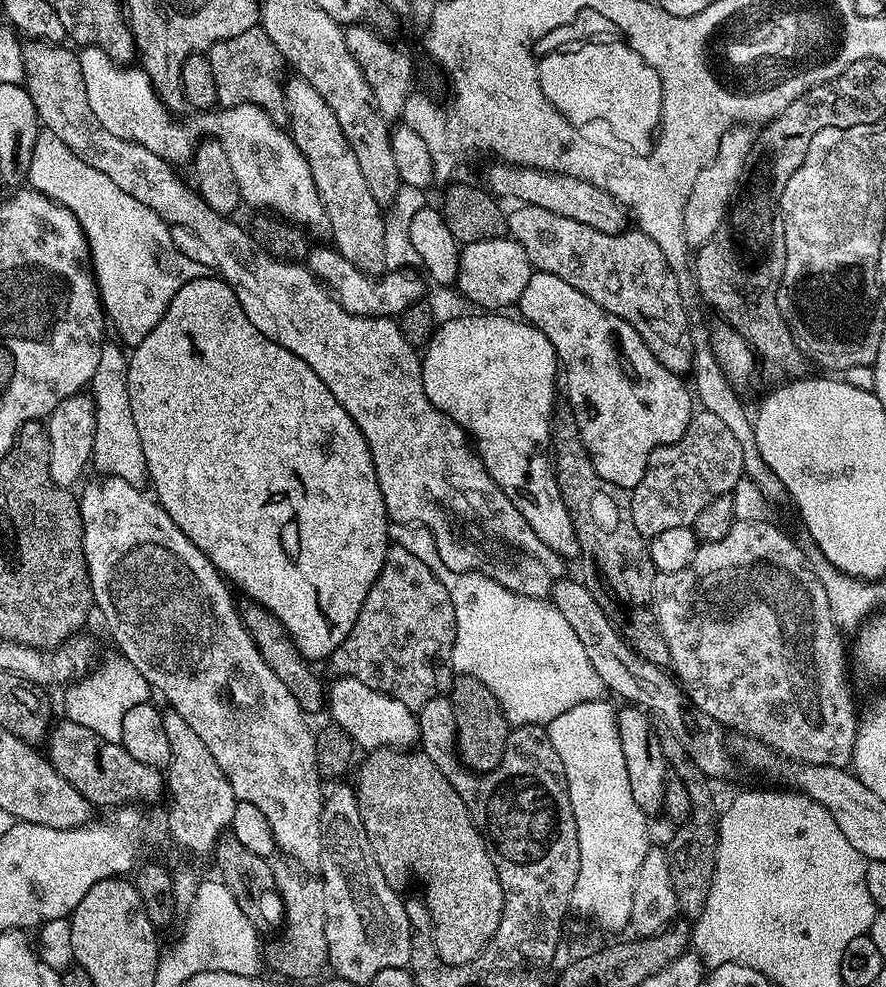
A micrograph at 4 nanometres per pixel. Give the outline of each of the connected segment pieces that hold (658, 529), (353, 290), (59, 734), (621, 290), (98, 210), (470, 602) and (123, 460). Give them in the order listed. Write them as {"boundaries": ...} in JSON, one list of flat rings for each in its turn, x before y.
{"boundaries":[[[693,411,684,437,654,450,642,482,631,489,632,517,638,534,651,538,662,534,662,530,674,530,674,526,695,525,705,506,710,506,714,498,729,495,744,475,744,455,738,438,715,414]],[[335,246,327,247,309,247,306,266,320,279,320,283,331,292,333,300,340,303,342,310,355,316,399,318,409,306,419,304,425,299,424,284,426,285,426,280,419,271,388,270,379,277,368,276,354,266,352,262,348,262]],[[61,718,53,723,46,741,46,755,62,778,66,778,66,782,70,782,70,786,91,800,93,805,100,807,101,804,115,810,156,804,165,799,166,776,161,769,146,766,146,762,138,762,138,758,130,758,120,743,102,738,94,734,94,730,86,730,86,726,78,726,73,720]],[[516,206,513,207,513,209,513,212,509,211,507,213,508,236,511,237,511,239,517,240,522,246,522,250,526,250,526,258,530,258,530,262,535,271,554,274,554,278,562,278,562,282,566,282,568,285,574,286,574,290,586,294,586,298,590,298,590,302,598,302,598,306,602,306,602,310,606,310,610,314,614,314,618,318,630,322,630,326,634,326,634,330,638,330,642,342,646,342,650,354,654,354,654,358,658,358,658,362,662,362,662,366,666,366,666,370,677,374,691,373,692,334,690,331,690,323,688,324,689,309,686,307,682,294,680,293,680,287,676,281,676,273,672,271,672,267,666,262,666,254,660,249,658,242,654,242,654,238,650,238,645,232,639,230,625,230,618,234,606,234,602,230,594,230,594,226,582,226,582,222,578,222,574,218,562,218,562,214,550,214,550,210,542,210,541,208]],[[47,130,38,134,27,183,32,191,46,194,66,206,84,227,90,271,96,278,107,319,120,335,121,345,136,348,138,342,158,326,174,294,178,294,186,282,209,275,207,263,199,264,180,252,172,237,173,229,157,212,150,210,150,206,142,206,138,198,130,198,126,190,118,190,118,186,114,186,106,174,94,170,94,166,86,166,58,134]],[[418,524,388,525,388,539,392,544,410,550,446,586,450,594,450,602,454,602,454,618,456,619,456,637,452,651,452,666,459,675,473,676,482,682,482,686,490,686,490,694,498,698,509,725,543,724,547,725,558,718,558,714,566,714,566,710,574,710,574,706,582,706,582,702,594,702,605,695,606,689,602,678,598,678,598,670,590,666,590,658,586,658,586,650,582,642,578,642,578,634,562,618,562,614,547,599,535,596,523,596,514,590,506,590,494,578,483,576,481,572,455,572,450,570,438,558,438,546,428,530]],[[105,343,90,385,90,395,95,402,95,438,90,464,99,475,120,477,124,482,140,488,147,483,148,467,130,405,128,356,122,351,117,343]]]}

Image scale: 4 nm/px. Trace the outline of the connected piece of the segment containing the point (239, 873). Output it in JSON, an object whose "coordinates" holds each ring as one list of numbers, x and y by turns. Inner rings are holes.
{"coordinates":[[231,834,221,836,214,849,215,856,216,868,220,871,218,879,233,894,238,909,261,933,265,934,271,928,279,929,284,923,284,907,282,894,278,894,278,886,274,882,274,870,269,857,250,854,250,850,246,850,246,846,242,846,242,842,238,842,238,838]]}

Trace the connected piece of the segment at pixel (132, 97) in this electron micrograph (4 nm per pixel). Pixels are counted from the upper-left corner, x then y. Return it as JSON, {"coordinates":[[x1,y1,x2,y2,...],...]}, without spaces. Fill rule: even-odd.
{"coordinates":[[84,46,78,55,90,110,94,110,94,118,98,118,110,134,132,144,146,146,146,150,158,154,173,166,187,165,205,137,218,139,226,154,230,154,230,166,234,166,234,178,238,178,240,199,245,205,253,204,256,210,279,214,312,234,329,231,328,215,324,213,324,203,314,186,314,178,302,150,298,150,292,140,292,133,272,120,260,105,204,110,192,114,189,120,180,121,161,102,160,93,152,87,152,79,142,70,128,72,132,70,110,59,103,48]]}

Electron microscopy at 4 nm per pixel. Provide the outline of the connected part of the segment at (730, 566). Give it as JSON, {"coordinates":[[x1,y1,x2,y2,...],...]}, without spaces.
{"coordinates":[[761,518,761,519,758,519,758,520,737,520,737,521,736,521,736,523,735,523,735,524,732,524,732,525,731,525,731,526,730,526,730,534,726,534,726,538,722,538,722,539,721,539,721,540,719,540,719,541,718,541,718,542,710,542,710,543,709,543,709,544,706,544,706,543,701,543,701,544,700,544,700,545,699,545,699,547,697,547,697,549,696,549,696,553,695,553,695,554,694,554,694,558,693,558,693,559,692,559,692,560,691,560,691,562,689,562,689,564,687,564,687,565,686,565,686,567,685,567,685,568,683,568,683,569,682,569,682,570,674,570,674,571,673,571,673,572,662,572,662,573,659,573,659,575,657,575,657,578,656,578,656,580,655,580,655,581,654,581,654,582,653,582,653,583,652,583,652,613,653,613,653,614,654,614,654,615,655,615,655,616,656,616,656,624,657,624,657,625,658,625,658,626,659,626,659,627,660,627,660,633,661,633,661,634,662,634,662,638,666,638,666,646,670,646,670,658,671,658,671,659,672,659,672,663,671,663,671,665,670,665,670,668,671,668,671,671,672,671,672,672,673,672,673,673,674,673,674,675,675,675,675,677,676,677,676,679,677,679,677,680,679,680,679,681,680,681,680,683,681,683,681,685,682,685,682,687,683,687,683,689,684,689,684,694,685,694,685,696,687,696,687,697,688,697,688,699,689,699,689,701,690,701,690,704,691,704,691,707,692,707,692,708,693,708,693,709,695,709,695,711,698,711,698,712,702,712,702,713,704,713,704,715,705,715,705,716,709,716,709,717,710,717,710,718,714,718,714,719,715,719,715,720,716,720,716,723,717,723,717,724,719,724,719,725,721,725,721,726,723,726,723,727,724,727,724,728,725,728,725,729,728,729,728,728,733,728,733,730,734,730,734,731,736,731,736,732,741,732,741,734,742,734,742,735,741,735,741,737,744,737,744,738,751,738,751,739,753,739,753,740,756,740,756,741,758,741,758,743,760,743,760,744,764,744,764,745,766,745,766,747,767,747,767,748,771,748,771,749,772,749,772,751,773,751,773,753,776,753,776,754,779,754,779,755,780,755,780,752,781,752,781,754,782,754,782,755,784,755,784,756,785,756,785,758,786,758,786,759,788,759,788,760,797,760,797,762,798,762,798,763,797,763,797,765,800,765,800,766,807,766,807,765,809,765,809,764,813,764,813,765,814,765,814,766,830,766,830,767,834,767,834,768,844,768,844,767,845,767,845,765,847,765,847,764,848,764,848,763,849,763,849,761,851,761,851,758,852,758,852,752,853,752,853,751,854,751,854,750,855,750,855,738,856,738,856,732,857,732,857,725,858,725,858,712,857,712,857,714,856,714,856,706,855,706,855,704,854,704,854,703,853,703,853,702,852,702,852,692,851,692,851,690,850,690,850,689,848,689,848,664,849,664,849,668,850,668,850,662,849,662,849,659,848,659,848,658,847,658,847,657,846,657,846,640,845,640,845,644,844,644,844,640,843,640,843,639,845,639,845,637,844,637,844,636,843,636,843,635,842,635,842,631,841,631,841,630,840,630,840,628,839,628,839,627,838,627,838,626,836,626,836,625,835,625,835,624,834,624,834,619,833,619,833,615,831,615,831,614,830,614,830,598,826,598,826,590,825,590,825,589,824,589,824,587,823,587,823,586,822,586,822,582,821,582,821,581,820,581,820,580,819,580,819,579,818,579,818,578,817,578,817,577,816,577,816,572,815,572,815,571,814,571,814,569,813,569,813,568,812,568,812,566,811,566,811,564,809,564,809,563,808,563,808,558,807,558,807,555,806,555,806,552,805,552,805,549,804,549,804,548,803,548,803,547,802,547,802,548,801,548,801,549,800,549,800,548,799,548,799,546,798,546,798,545,796,545,796,544,795,544,795,542,794,542,794,541,792,541,792,540,791,540,791,538,790,538,790,537,788,537,788,536,787,536,787,534,786,534,786,533,784,533,784,532,783,532,783,530,782,530,782,529,780,529,780,528,775,528,775,526,774,526,774,525,772,525,772,524,767,524,767,522,766,522,766,521,767,521,767,519,764,519,764,518]]}

